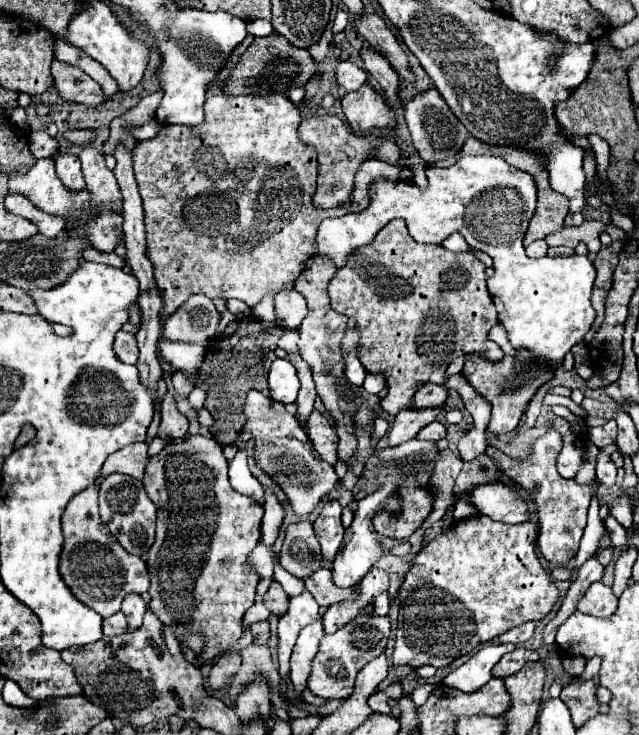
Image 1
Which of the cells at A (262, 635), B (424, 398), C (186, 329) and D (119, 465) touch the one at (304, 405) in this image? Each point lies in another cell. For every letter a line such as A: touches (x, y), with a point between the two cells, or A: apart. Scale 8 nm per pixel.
A: apart
B: apart
C: apart
D: apart

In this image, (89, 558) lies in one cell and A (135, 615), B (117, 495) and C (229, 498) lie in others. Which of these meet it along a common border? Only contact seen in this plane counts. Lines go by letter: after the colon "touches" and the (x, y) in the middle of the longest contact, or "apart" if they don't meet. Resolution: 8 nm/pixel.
A: touches (127, 594)
B: touches (110, 531)
C: touches (147, 575)

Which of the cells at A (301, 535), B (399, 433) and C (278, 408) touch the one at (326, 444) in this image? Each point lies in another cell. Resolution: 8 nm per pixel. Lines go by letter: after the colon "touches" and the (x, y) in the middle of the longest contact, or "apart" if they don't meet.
A: apart
B: apart
C: touches (315, 448)

